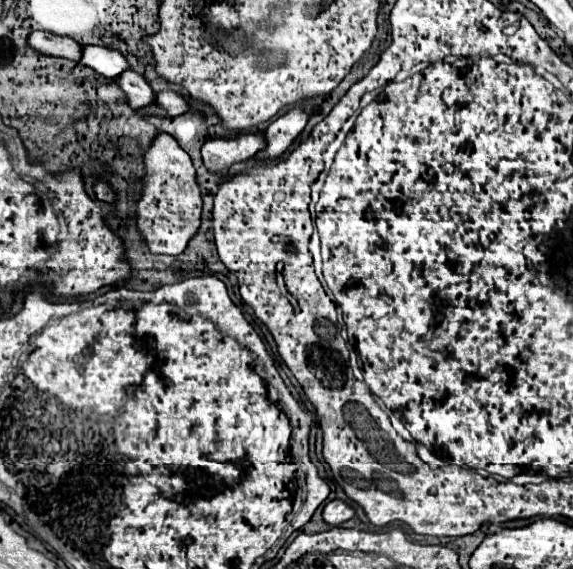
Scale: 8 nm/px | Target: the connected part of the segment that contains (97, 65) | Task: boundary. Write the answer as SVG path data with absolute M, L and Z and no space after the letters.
M84 45L80 63L108 79L114 79L114 77L118 77L118 73L122 73L122 69L128 69L128 63L120 51L108 49L108 47L98 47L98 45Z

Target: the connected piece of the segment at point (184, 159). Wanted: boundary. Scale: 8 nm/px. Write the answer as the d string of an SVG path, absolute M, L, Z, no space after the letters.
M158 131L144 151L142 195L136 201L136 229L152 255L180 255L190 237L200 227L202 193L196 183L196 171L190 155L180 143L164 131Z

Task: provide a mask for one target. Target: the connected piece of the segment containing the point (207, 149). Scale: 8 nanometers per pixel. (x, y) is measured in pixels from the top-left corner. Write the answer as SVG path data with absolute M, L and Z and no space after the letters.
M242 133L238 137L210 137L202 145L202 161L208 171L224 171L234 163L250 159L262 149L262 133Z

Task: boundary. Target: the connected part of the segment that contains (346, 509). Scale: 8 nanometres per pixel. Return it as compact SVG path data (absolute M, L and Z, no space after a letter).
M332 499L330 503L326 503L322 515L324 515L326 523L338 527L340 523L344 523L344 521L354 517L354 509L350 505L346 505L344 501L340 501L340 499Z

